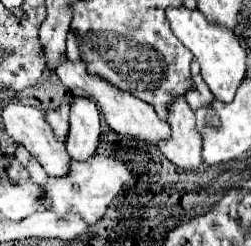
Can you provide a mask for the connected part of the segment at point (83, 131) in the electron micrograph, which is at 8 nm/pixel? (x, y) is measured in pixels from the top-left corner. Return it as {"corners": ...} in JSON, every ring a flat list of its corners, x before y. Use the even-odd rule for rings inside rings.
{"corners":[[73,96,69,112,69,136,65,142,69,156,75,160,87,160,95,156,99,134,101,122,95,102,83,96]]}

